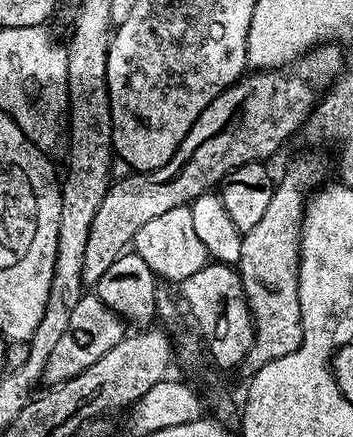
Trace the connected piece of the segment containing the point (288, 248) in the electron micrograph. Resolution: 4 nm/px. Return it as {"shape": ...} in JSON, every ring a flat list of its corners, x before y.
{"shape":[[299,159,275,185,273,201,261,221,242,232,241,257,237,270,241,277,251,320,255,322,253,345,245,360,248,372,260,371,269,361,293,353,303,340,301,297,299,296,299,237,303,226,305,197,324,182,319,159]]}

